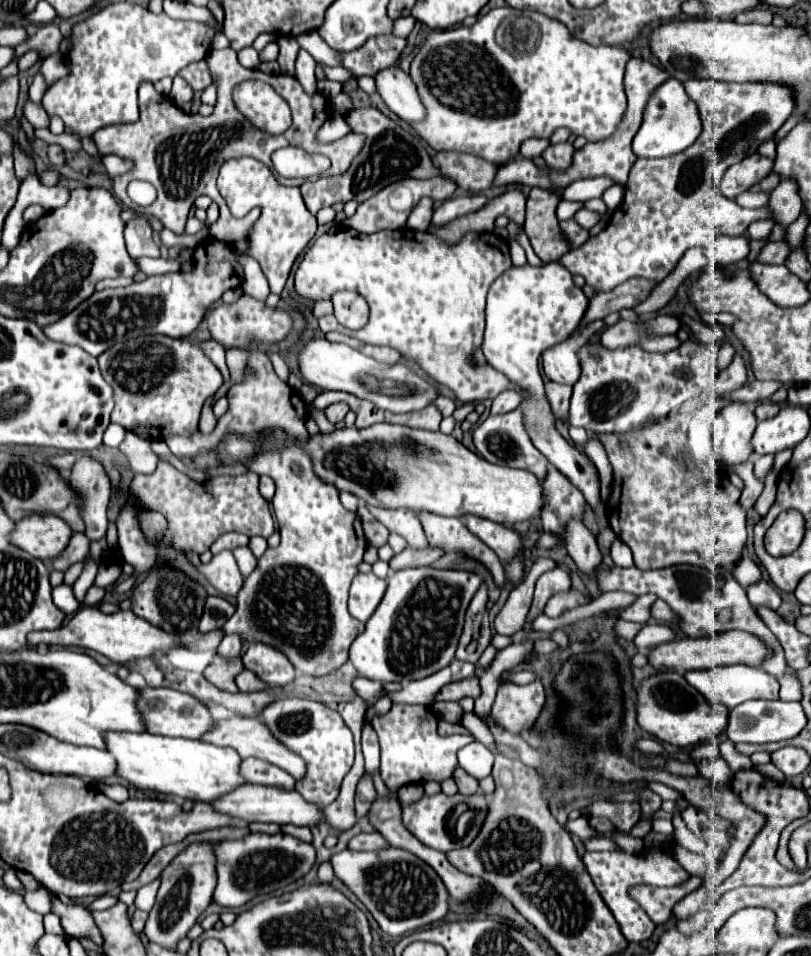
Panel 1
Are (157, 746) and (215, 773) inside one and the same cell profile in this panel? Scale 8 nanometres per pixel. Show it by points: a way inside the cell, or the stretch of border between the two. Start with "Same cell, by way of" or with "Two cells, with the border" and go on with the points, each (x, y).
Same cell, by way of (175, 754)

